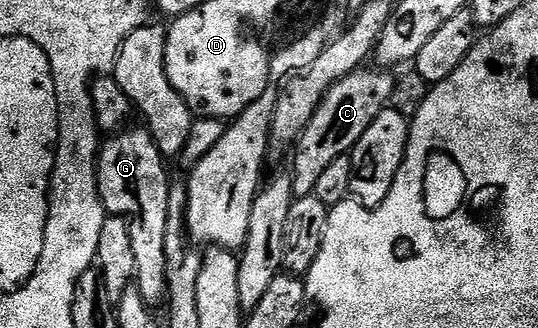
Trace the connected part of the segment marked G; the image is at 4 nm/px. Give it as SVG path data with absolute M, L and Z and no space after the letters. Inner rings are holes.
M125 129L113 134L108 144L101 146L98 151L96 164L96 190L100 192L100 201L104 204L104 210L108 215L122 217L130 225L130 242L134 249L134 265L136 277L134 285L138 293L142 293L142 301L150 309L165 306L168 298L167 269L166 269L166 219L167 219L167 195L170 171L164 168L166 159L156 148L151 133L147 129L132 131Z

